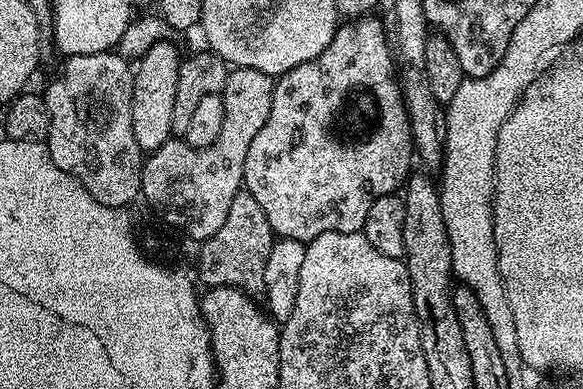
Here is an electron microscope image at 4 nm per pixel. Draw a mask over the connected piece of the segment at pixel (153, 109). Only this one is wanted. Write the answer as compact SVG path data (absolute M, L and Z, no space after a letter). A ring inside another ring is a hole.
M161 41L150 45L146 53L140 56L132 72L132 96L130 97L130 125L134 129L134 141L138 141L141 152L151 153L158 150L164 142L173 138L174 132L170 125L170 113L174 109L174 93L178 91L178 69L182 62L182 54L175 45Z

